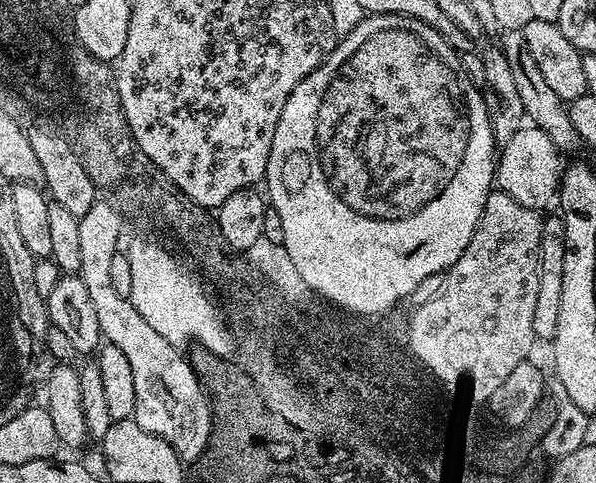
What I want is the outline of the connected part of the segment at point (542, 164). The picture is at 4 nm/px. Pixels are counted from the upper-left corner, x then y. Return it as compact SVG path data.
M523 125L510 141L501 146L500 154L496 159L497 190L508 193L508 197L512 197L512 201L520 201L520 205L524 205L528 209L533 211L543 209L542 207L555 202L564 170L562 160L564 160L563 156L547 133L542 132L540 128L533 125Z

